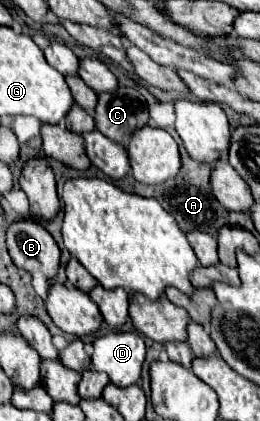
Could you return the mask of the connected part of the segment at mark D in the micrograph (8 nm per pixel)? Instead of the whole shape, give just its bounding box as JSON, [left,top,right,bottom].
[91,333,145,387]

